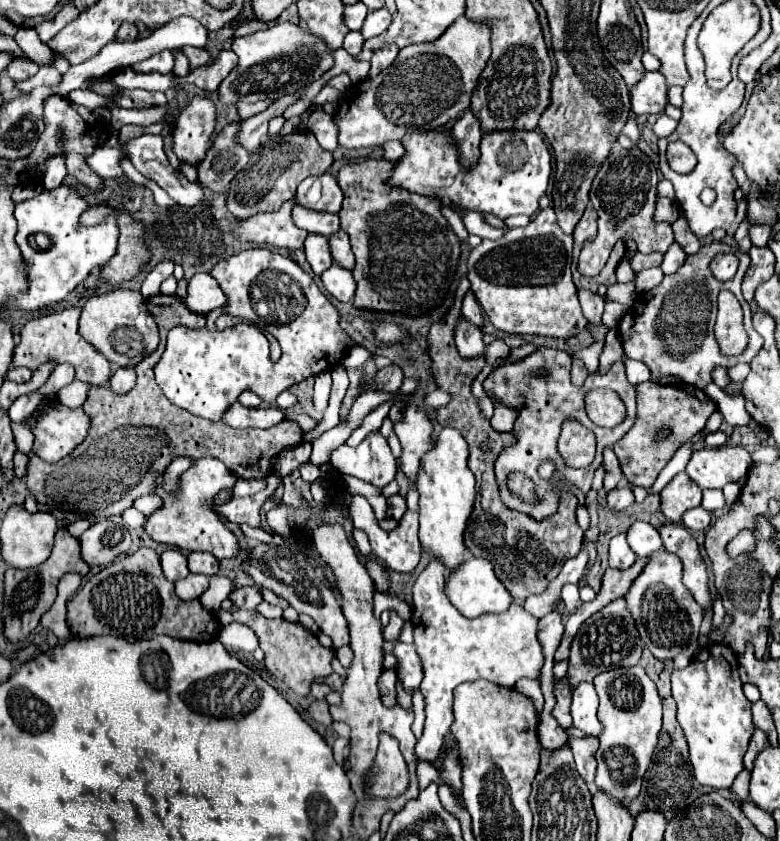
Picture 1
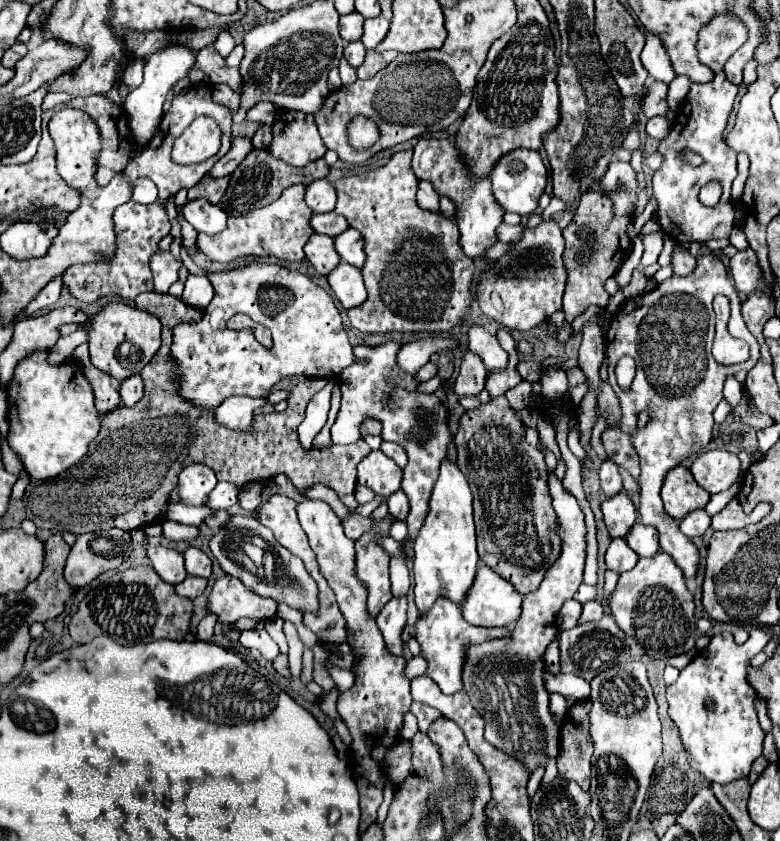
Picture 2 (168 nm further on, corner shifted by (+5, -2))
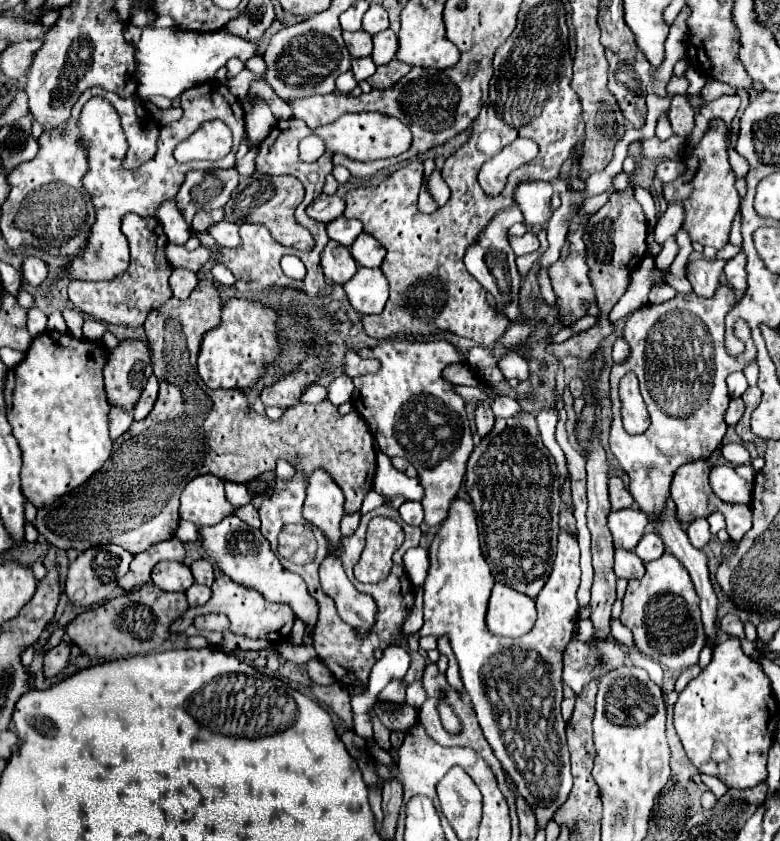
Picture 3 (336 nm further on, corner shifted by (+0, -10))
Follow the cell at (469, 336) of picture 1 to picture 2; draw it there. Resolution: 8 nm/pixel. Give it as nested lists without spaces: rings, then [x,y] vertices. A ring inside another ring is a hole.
[[[466,352],[460,372],[458,372],[458,378],[456,378],[454,392],[458,396],[478,396],[484,390],[486,376],[488,376],[488,370],[482,364],[482,360],[476,354]]]

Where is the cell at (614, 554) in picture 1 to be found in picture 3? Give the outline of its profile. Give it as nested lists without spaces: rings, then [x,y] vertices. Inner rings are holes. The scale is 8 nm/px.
[[[615,550],[615,574],[617,578],[641,578],[645,574],[645,564],[631,550]]]

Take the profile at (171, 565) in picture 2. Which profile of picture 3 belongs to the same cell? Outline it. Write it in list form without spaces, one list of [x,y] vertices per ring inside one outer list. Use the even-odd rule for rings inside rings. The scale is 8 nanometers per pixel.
[[[163,560],[163,562],[155,564],[151,580],[163,590],[185,592],[193,584],[193,574],[191,574],[189,566],[185,566],[183,562]]]

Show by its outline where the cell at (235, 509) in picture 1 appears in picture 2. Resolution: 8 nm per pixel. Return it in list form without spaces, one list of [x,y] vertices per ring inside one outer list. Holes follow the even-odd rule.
[[[170,504],[164,520],[174,520],[180,524],[188,524],[188,526],[200,526],[204,522],[204,518],[208,518],[212,514],[210,508],[194,508],[194,506],[184,506],[184,504]]]

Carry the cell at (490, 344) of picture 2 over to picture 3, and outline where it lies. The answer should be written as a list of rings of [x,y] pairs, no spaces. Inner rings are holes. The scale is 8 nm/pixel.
[[[511,352],[511,354],[507,354],[507,356],[503,356],[501,360],[499,360],[499,370],[503,372],[503,376],[507,378],[507,380],[511,380],[511,378],[519,378],[519,380],[525,380],[527,378],[527,362],[523,360],[523,356],[519,354],[515,354],[515,352]]]

